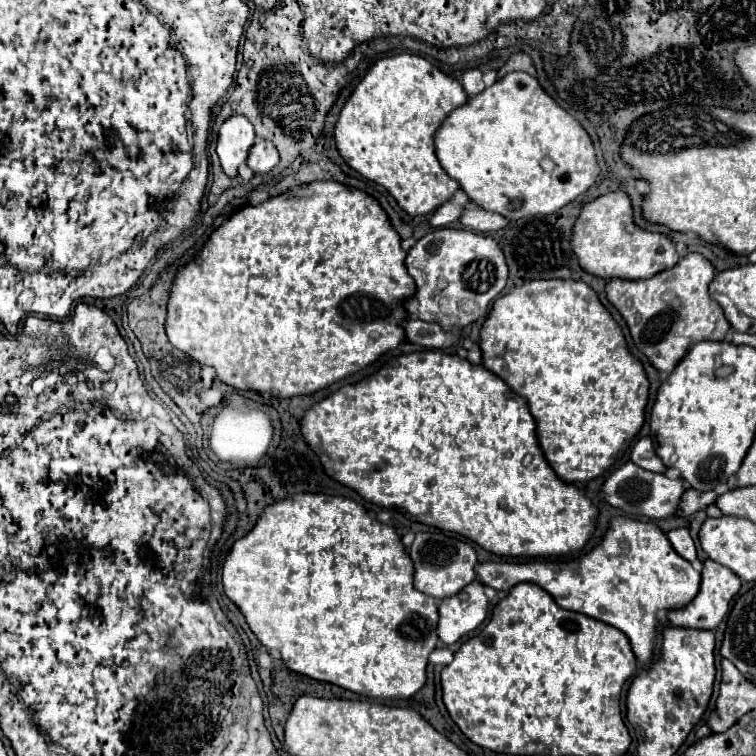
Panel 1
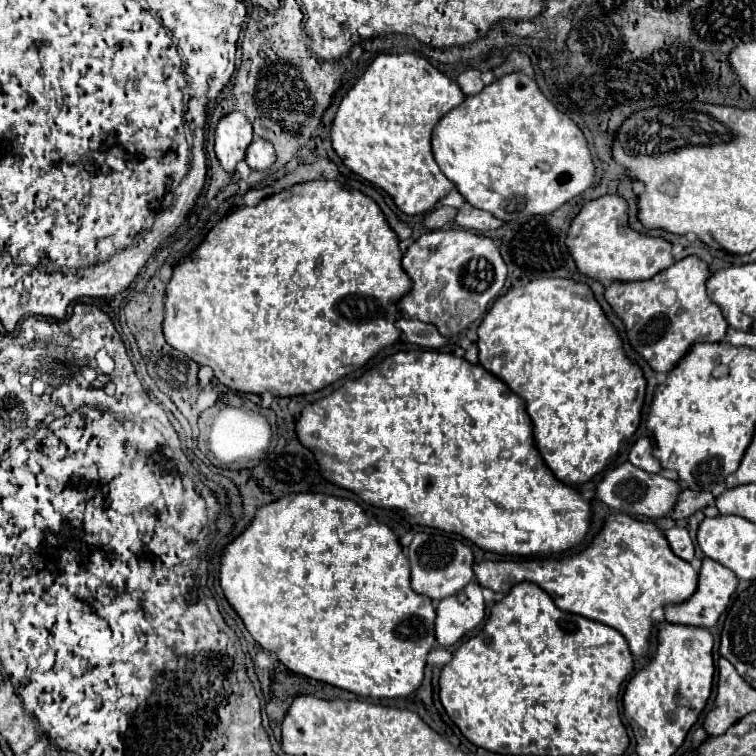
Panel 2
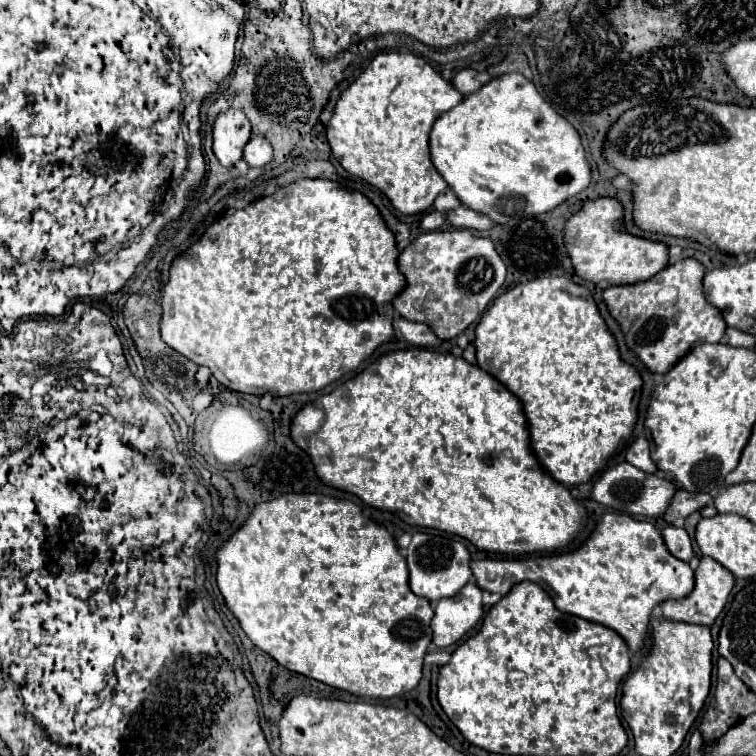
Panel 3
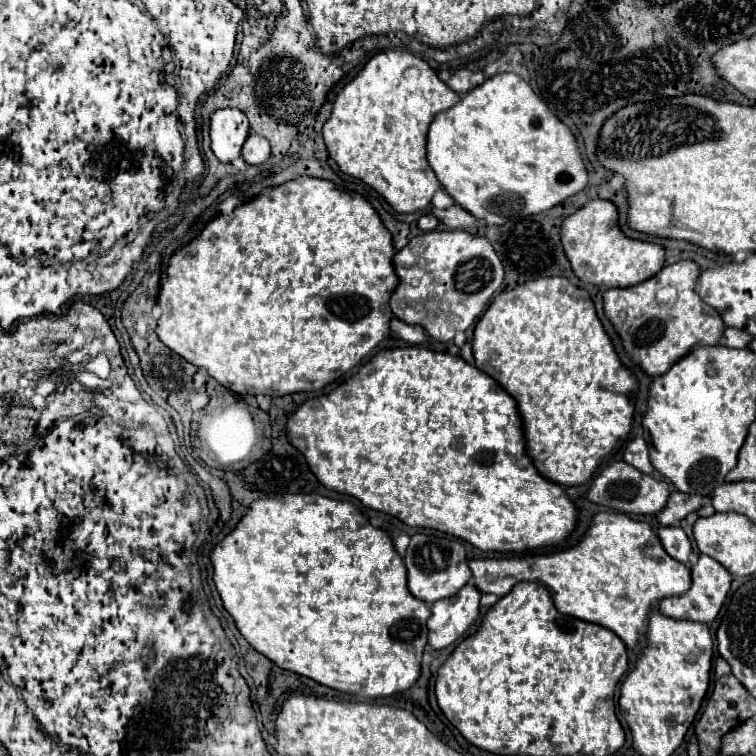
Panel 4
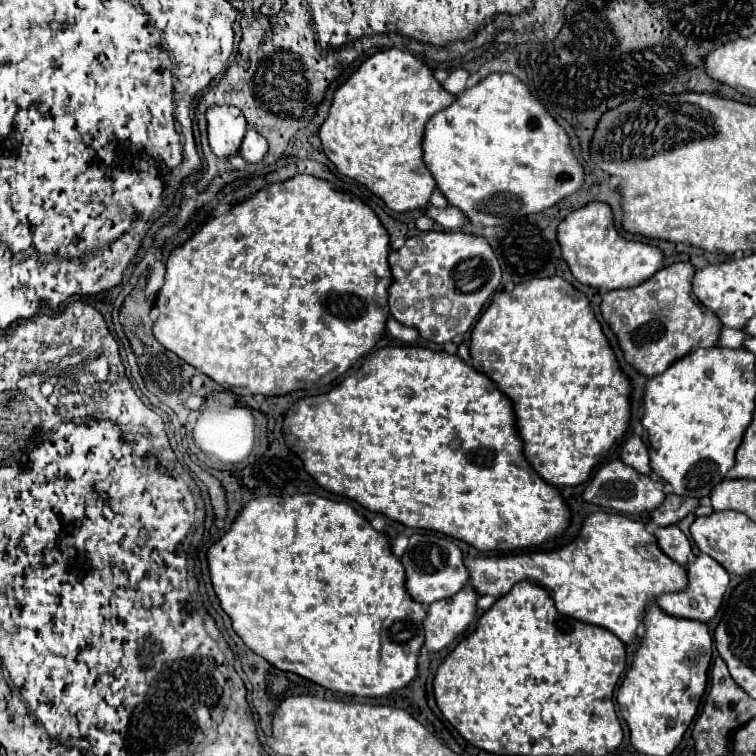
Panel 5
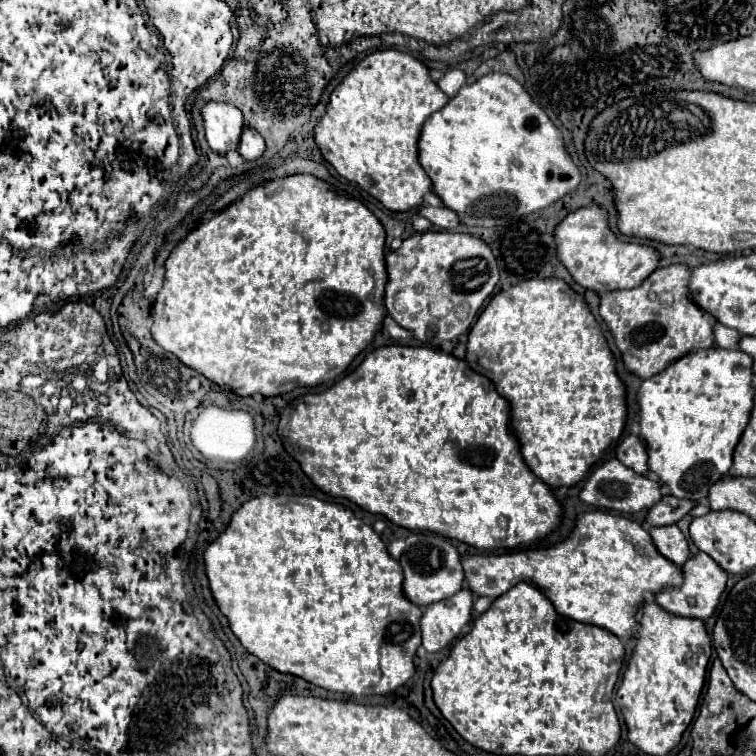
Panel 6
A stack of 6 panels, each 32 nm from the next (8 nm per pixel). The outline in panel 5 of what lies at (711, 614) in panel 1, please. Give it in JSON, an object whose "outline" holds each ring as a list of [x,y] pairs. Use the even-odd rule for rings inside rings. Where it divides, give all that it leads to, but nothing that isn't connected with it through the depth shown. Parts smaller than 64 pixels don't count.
{"outline":[[[700,554],[696,558],[696,562],[688,564],[688,588],[682,590],[682,592],[664,594],[656,602],[658,602],[660,610],[670,614],[670,616],[710,622],[716,616],[716,612],[718,612],[718,608],[720,608],[720,604],[724,600],[728,584],[730,584],[730,574],[724,570],[724,566],[716,564],[716,560],[708,558],[708,554]]]}

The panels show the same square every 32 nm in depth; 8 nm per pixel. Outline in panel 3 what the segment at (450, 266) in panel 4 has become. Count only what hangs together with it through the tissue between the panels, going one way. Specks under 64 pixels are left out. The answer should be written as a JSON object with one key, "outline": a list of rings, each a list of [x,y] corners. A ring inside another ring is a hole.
{"outline":[[[456,228],[420,234],[400,254],[398,266],[408,280],[408,286],[400,296],[394,298],[396,312],[400,316],[404,316],[406,320],[428,324],[436,332],[436,336],[442,340],[456,338],[472,322],[482,318],[482,314],[486,312],[488,304],[494,300],[494,296],[498,294],[498,290],[502,288],[504,278],[506,278],[506,266],[504,266],[502,258],[498,256],[492,240],[484,238],[484,236],[474,236],[470,230],[456,230]]]}

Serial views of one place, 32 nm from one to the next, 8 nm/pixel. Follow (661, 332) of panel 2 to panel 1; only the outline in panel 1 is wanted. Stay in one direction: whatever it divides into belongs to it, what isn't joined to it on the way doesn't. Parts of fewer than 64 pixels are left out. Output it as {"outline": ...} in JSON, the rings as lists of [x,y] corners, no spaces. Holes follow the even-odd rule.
{"outline":[[[686,254],[680,262],[646,280],[612,278],[606,284],[608,300],[620,310],[628,322],[630,334],[638,350],[642,350],[658,372],[670,374],[686,352],[700,340],[724,340],[730,324],[724,310],[710,298],[708,286],[718,270],[702,254]]]}

